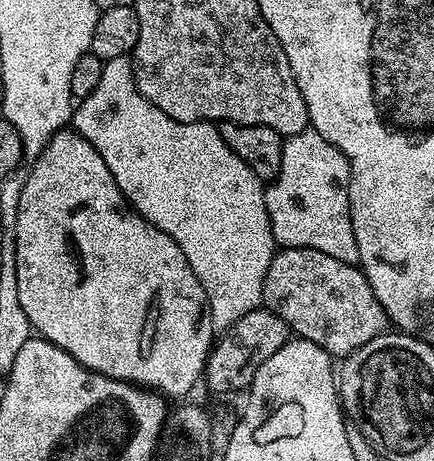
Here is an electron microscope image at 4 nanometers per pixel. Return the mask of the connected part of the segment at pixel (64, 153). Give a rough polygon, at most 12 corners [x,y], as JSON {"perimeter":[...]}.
{"perimeter":[[75,129],[23,176],[33,332],[184,395],[214,328],[190,261]]}

